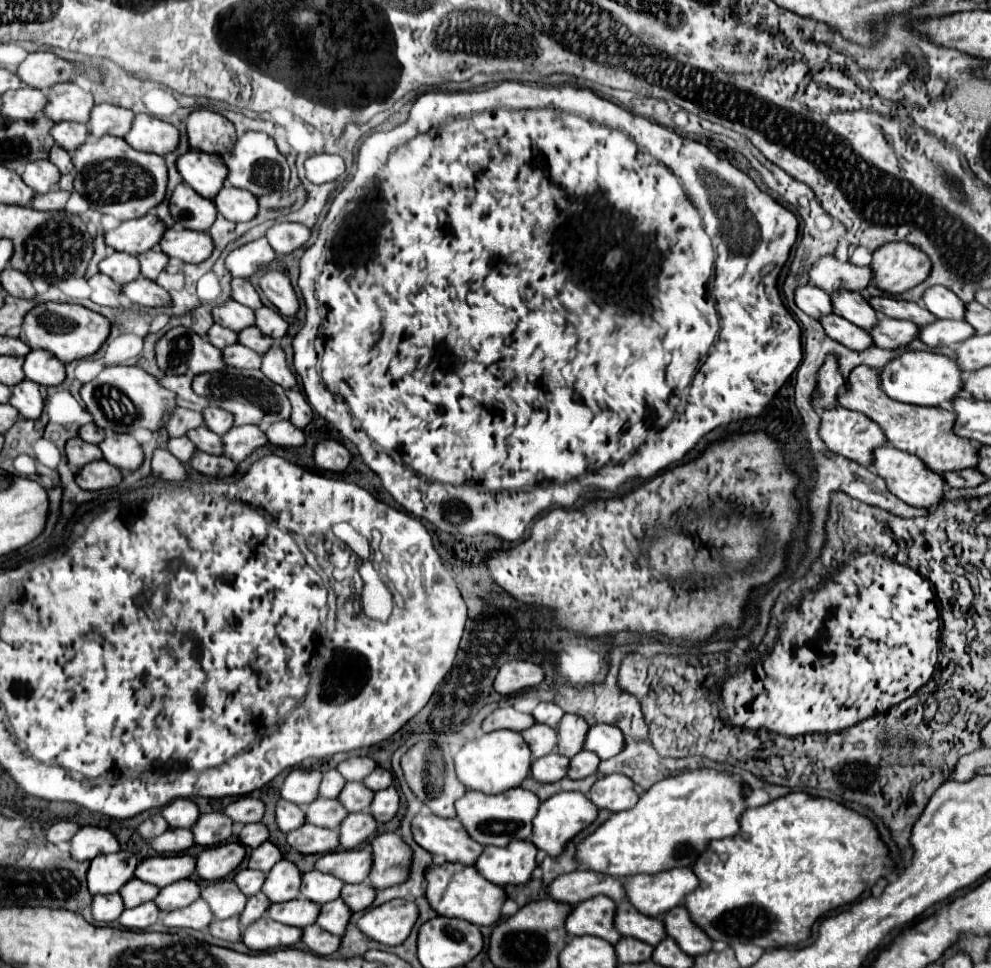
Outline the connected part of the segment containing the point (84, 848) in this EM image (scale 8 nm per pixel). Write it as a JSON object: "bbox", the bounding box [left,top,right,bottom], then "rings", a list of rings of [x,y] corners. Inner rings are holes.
{"bbox":[71,826,121,860],"rings":[[[83,826],[79,834],[71,838],[71,856],[75,860],[91,860],[93,856],[119,852],[119,850],[121,850],[119,840],[115,838],[113,832],[105,828]]]}

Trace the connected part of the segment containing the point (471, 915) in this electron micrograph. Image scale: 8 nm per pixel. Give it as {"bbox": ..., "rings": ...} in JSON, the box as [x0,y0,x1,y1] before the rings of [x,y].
{"bbox":[425,862,507,926],"rings":[[[449,862],[441,866],[433,864],[425,872],[425,878],[427,878],[427,900],[431,908],[441,916],[463,918],[467,922],[473,922],[475,926],[493,926],[501,918],[501,906],[507,900],[507,894],[503,886],[485,880],[475,866]]]}

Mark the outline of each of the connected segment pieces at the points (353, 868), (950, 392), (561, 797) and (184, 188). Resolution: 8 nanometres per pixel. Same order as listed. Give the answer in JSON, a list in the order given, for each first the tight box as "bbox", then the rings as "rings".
[{"bbox":[315,848,373,884],"rings":[[[369,848],[329,852],[323,854],[315,864],[317,870],[333,874],[335,878],[341,878],[347,884],[365,882],[371,866],[373,866],[373,854]]]},{"bbox":[881,350,963,406],"rings":[[[903,350],[899,358],[881,370],[881,388],[899,402],[919,406],[949,406],[963,390],[963,376],[959,364],[943,354]]]},{"bbox":[533,792,599,856],"rings":[[[559,792],[555,796],[551,796],[549,800],[541,802],[541,808],[537,812],[537,816],[533,818],[533,844],[539,846],[539,850],[543,850],[549,856],[559,856],[567,842],[573,840],[583,828],[587,828],[589,824],[593,824],[597,820],[599,808],[581,792]]]},{"bbox":[169,184,217,232],"rings":[[[179,184],[175,188],[169,208],[175,218],[175,224],[187,230],[207,232],[217,218],[215,204],[199,196],[189,184]]]}]

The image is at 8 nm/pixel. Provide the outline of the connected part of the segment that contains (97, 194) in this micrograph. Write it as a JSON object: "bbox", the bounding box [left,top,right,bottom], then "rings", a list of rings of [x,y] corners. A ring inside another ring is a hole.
{"bbox":[73,136,167,220],"rings":[[[103,136],[99,140],[87,140],[81,148],[77,148],[73,154],[75,164],[75,192],[85,196],[93,210],[99,210],[101,214],[111,214],[117,220],[133,220],[145,216],[151,208],[159,206],[165,200],[167,192],[167,164],[157,154],[145,154],[139,150],[133,150],[123,138],[117,136]]]}

